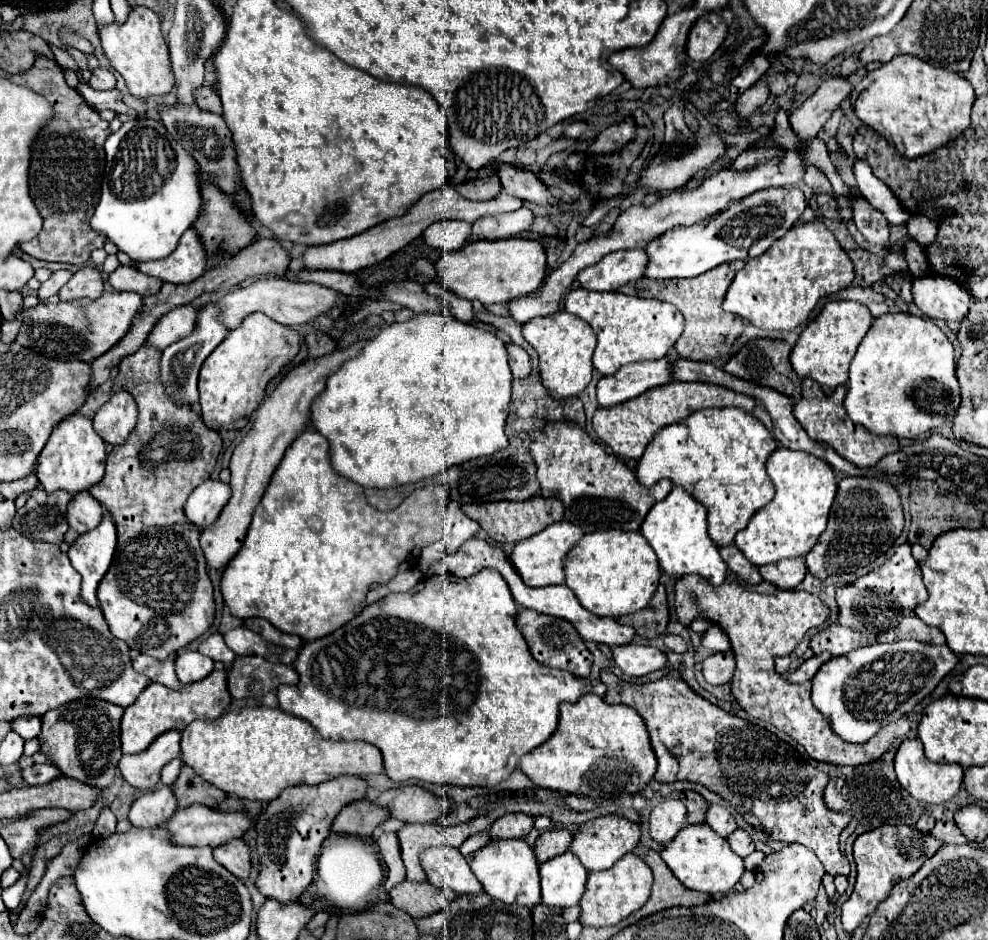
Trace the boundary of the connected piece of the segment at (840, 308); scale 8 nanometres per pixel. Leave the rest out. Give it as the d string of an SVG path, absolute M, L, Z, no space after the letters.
M839 300L827 302L821 314L807 324L807 328L799 334L795 348L791 350L791 366L799 378L813 378L821 384L825 394L831 394L837 386L847 384L849 366L855 356L859 342L865 338L867 330L873 324L873 316L865 304Z

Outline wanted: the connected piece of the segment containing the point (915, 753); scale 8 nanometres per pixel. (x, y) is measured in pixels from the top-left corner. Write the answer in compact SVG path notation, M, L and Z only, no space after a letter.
M919 738L913 740L903 740L897 754L895 754L895 772L897 778L901 782L901 786L919 802L925 804L943 804L947 800L951 800L963 782L963 766L959 764L937 764L931 762L925 752L923 752L923 744Z

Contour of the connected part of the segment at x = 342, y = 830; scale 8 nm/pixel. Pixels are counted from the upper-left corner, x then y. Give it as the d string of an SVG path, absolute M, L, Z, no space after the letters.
M357 800L347 804L335 818L331 830L339 834L353 834L367 838L373 830L389 818L389 810L383 806L373 806L371 800Z

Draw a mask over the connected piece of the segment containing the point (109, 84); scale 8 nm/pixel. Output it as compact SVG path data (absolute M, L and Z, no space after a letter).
M95 68L91 78L89 78L89 86L95 90L113 90L115 88L115 76L109 70Z

